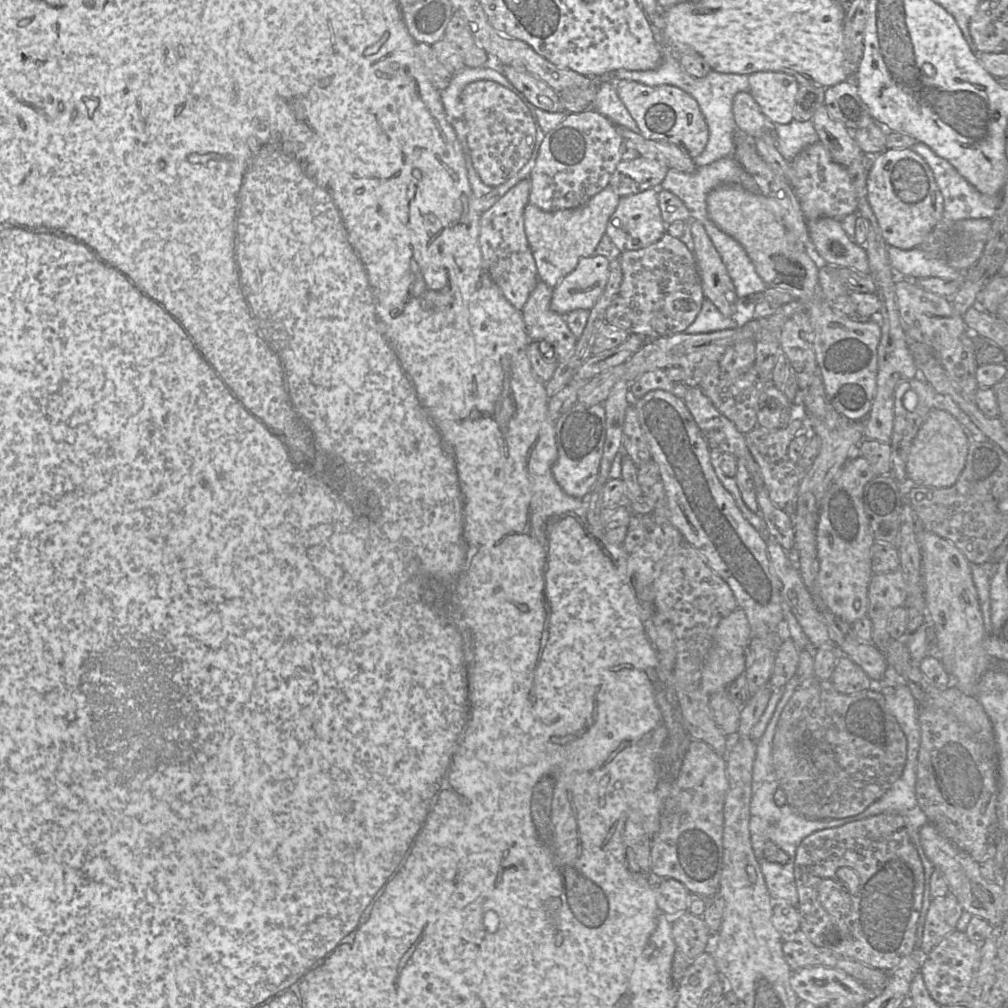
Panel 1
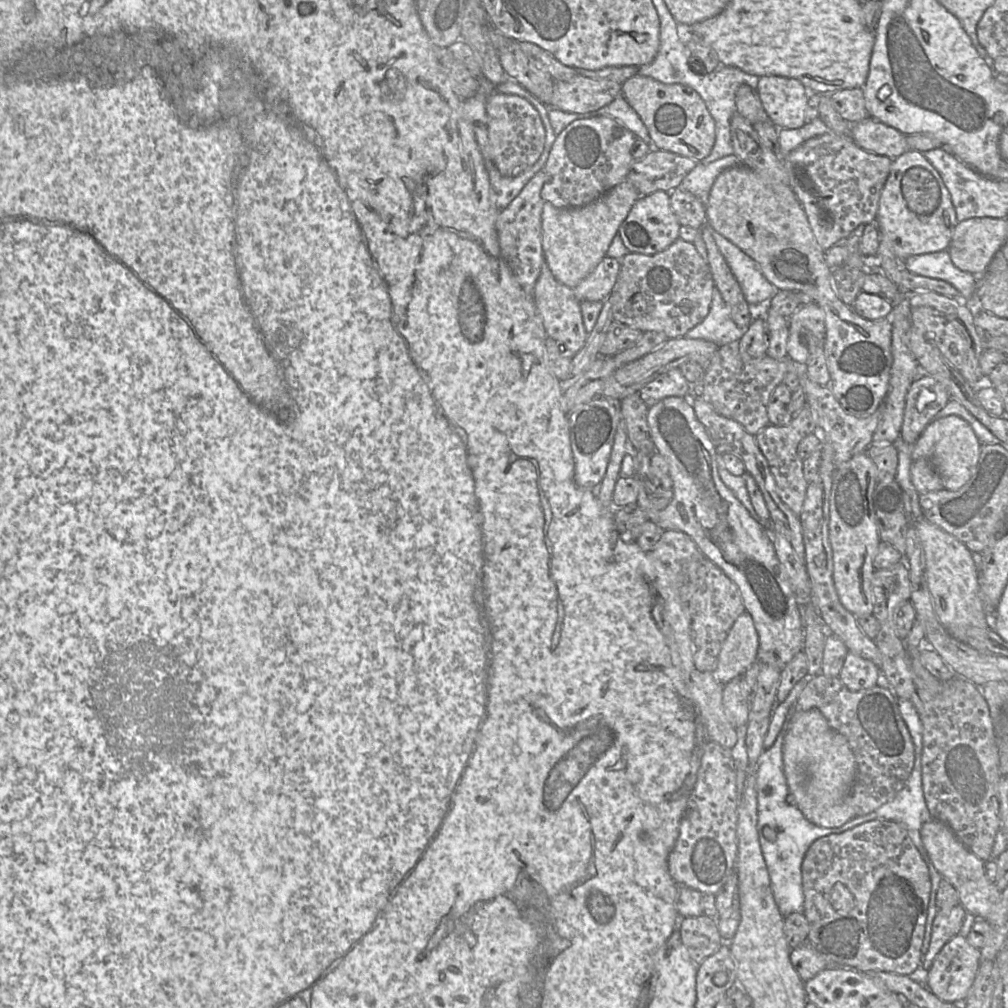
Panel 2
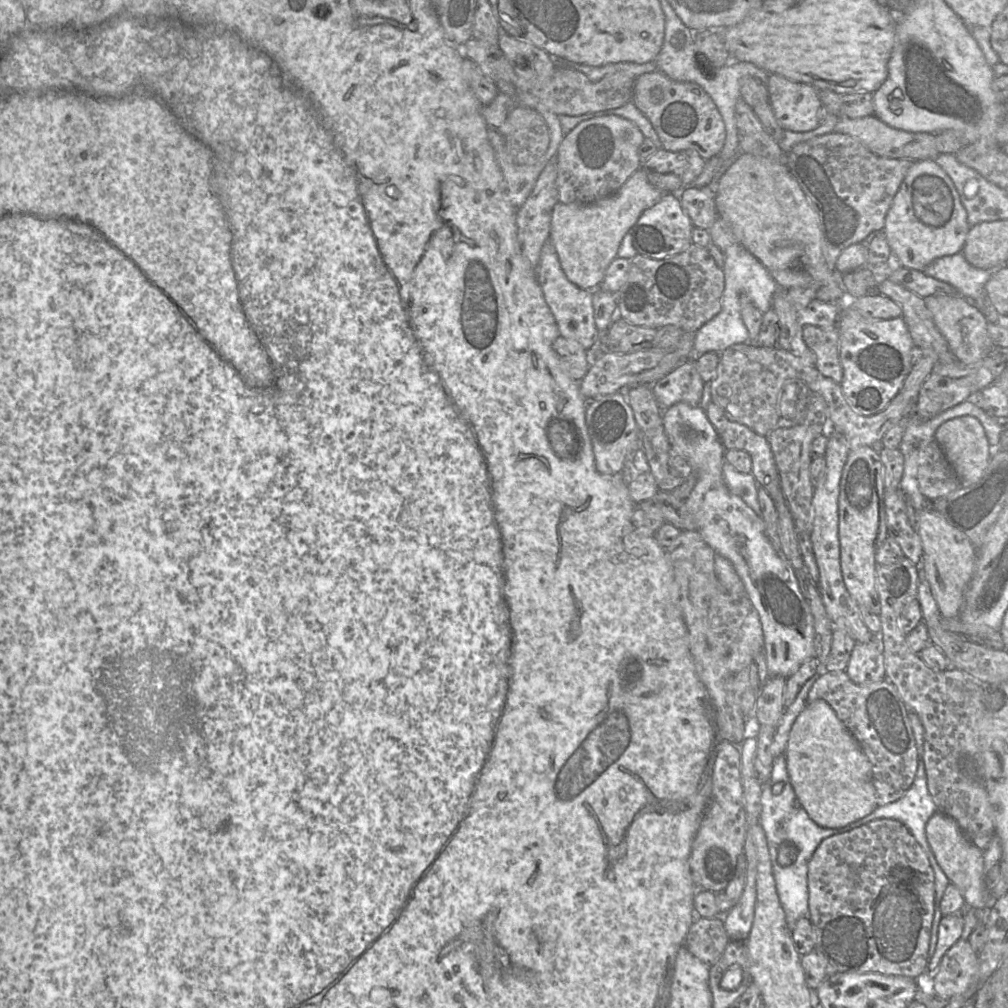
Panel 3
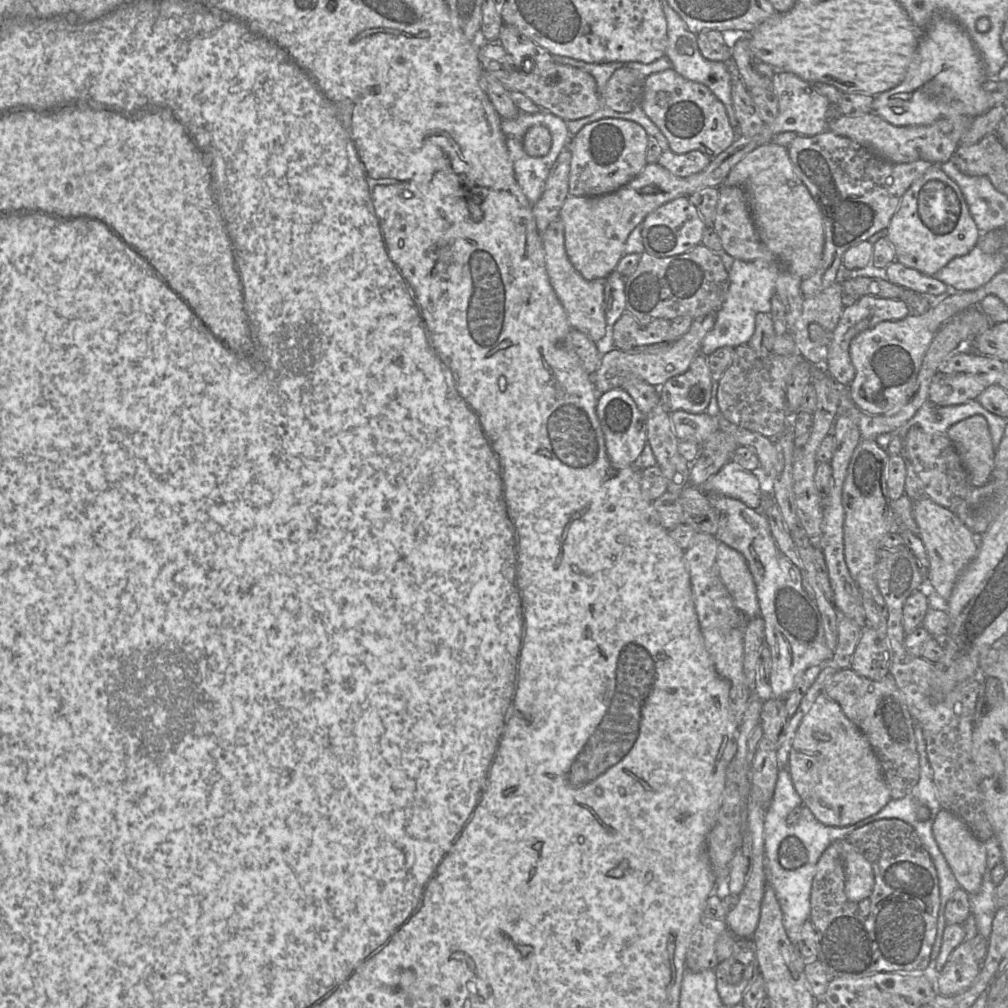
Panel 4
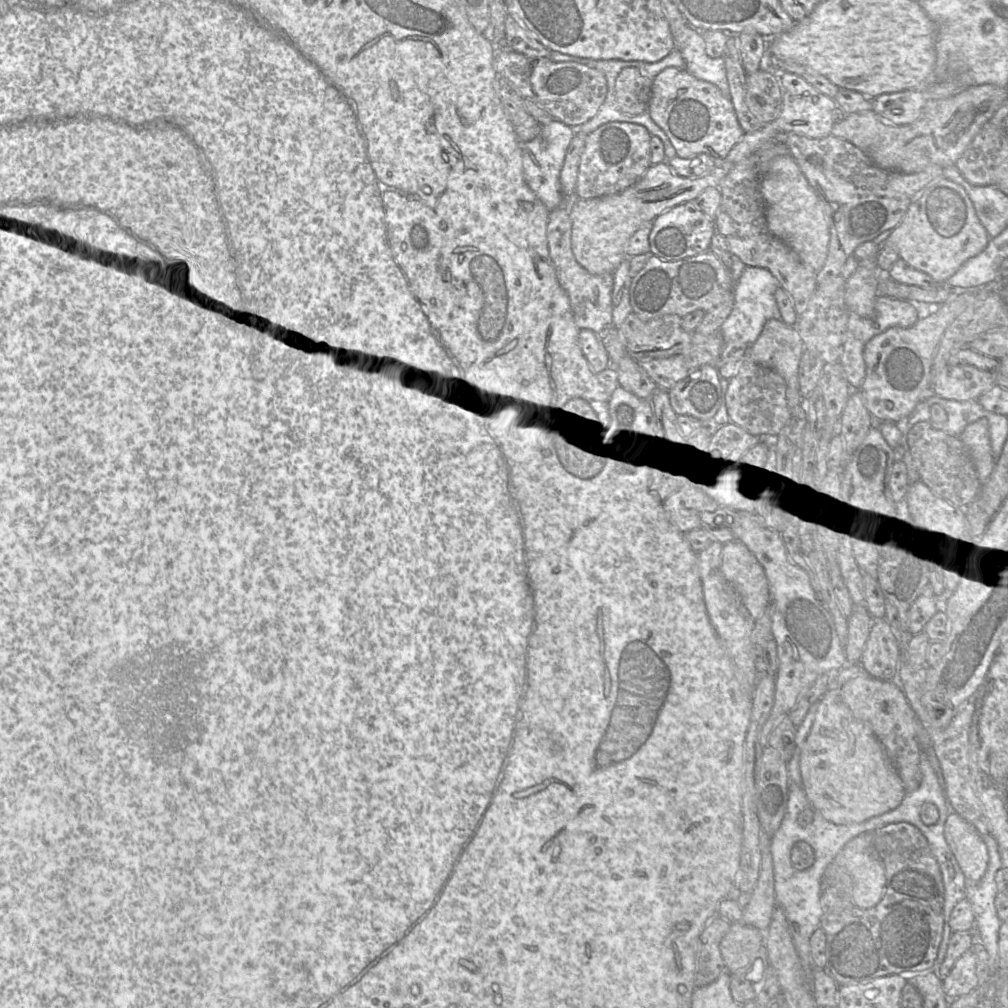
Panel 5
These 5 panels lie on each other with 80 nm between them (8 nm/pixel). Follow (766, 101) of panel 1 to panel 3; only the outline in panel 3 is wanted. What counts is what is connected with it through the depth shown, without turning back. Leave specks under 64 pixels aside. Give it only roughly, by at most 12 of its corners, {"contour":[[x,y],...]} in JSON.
{"contour":[[770,74],[768,100],[783,130],[821,122],[816,88]]}

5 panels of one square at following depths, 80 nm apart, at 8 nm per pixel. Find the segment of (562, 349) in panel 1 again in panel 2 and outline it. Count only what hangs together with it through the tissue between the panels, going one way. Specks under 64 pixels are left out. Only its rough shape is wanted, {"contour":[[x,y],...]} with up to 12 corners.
{"contour":[[544,264],[533,299],[547,338],[577,353],[588,332],[573,288]]}

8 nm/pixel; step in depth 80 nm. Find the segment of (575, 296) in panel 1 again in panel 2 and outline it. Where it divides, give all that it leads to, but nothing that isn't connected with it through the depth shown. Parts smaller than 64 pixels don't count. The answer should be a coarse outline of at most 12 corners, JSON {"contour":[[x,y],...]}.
{"contour":[[606,256],[573,288],[580,302],[604,302],[620,270]]}

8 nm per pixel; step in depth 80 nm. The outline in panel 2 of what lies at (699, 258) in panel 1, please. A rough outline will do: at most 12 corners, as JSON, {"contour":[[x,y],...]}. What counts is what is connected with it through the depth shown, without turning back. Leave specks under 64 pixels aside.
{"contour":[[710,227],[699,229],[715,288],[731,319],[747,330],[753,321],[736,278]]}

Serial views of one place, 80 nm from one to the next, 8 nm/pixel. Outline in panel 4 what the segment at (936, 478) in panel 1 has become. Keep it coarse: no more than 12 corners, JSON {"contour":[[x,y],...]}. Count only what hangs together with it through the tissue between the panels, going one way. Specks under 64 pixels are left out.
{"contour":[[986,419],[959,421],[946,436],[973,488],[995,468]]}

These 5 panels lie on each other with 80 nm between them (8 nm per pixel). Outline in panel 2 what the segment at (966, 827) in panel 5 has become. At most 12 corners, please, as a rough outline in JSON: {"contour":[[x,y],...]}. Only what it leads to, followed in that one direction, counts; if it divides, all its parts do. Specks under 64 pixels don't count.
{"contour":[[945,823],[922,825],[932,864],[966,912],[986,920],[1001,891]]}

